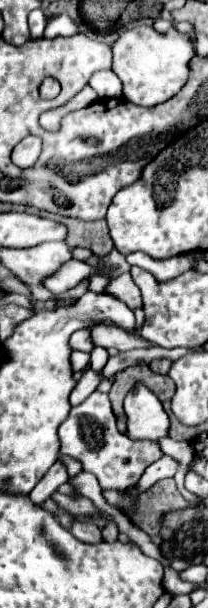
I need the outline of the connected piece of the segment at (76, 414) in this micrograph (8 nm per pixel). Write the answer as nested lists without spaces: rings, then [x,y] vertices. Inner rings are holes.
[[[95,392],[79,406],[73,406],[67,420],[59,426],[61,454],[73,456],[83,464],[85,472],[97,476],[101,490],[125,490],[135,486],[143,476],[145,468],[163,456],[159,444],[147,440],[129,440],[127,434],[121,434],[115,426],[115,416],[107,394]]]

